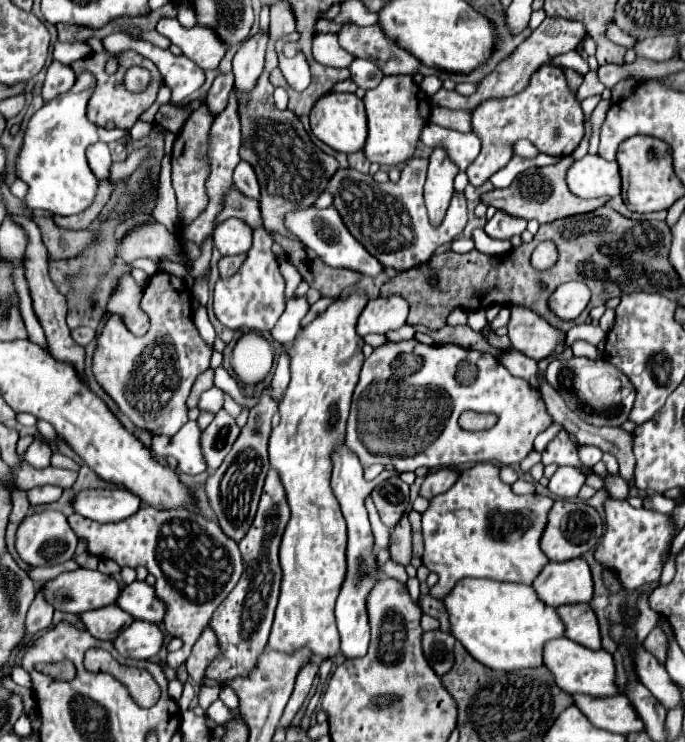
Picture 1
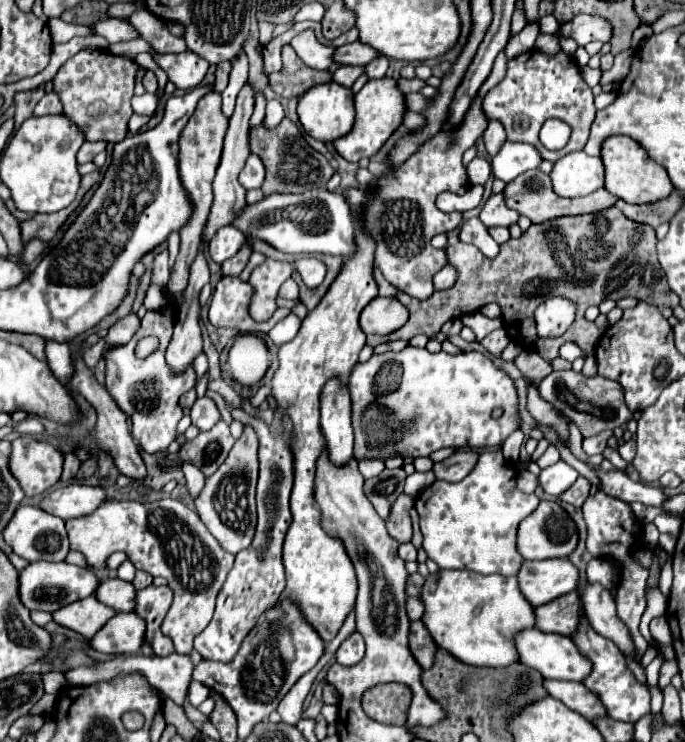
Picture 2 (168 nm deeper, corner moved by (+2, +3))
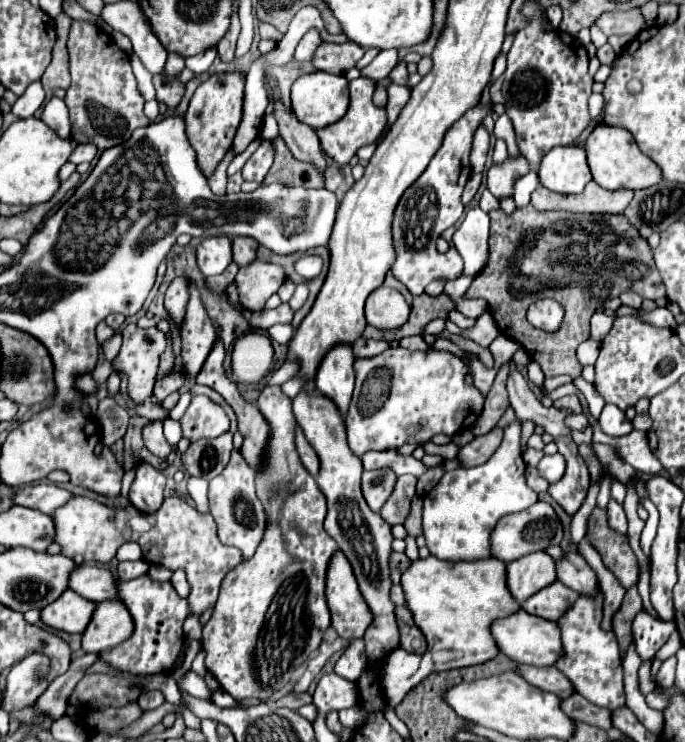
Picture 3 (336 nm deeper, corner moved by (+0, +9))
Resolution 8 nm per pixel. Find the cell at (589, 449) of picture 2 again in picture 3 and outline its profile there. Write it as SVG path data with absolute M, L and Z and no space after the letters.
M606 404L602 414L600 414L600 426L608 436L626 436L634 430L632 422L626 418L624 410L620 410L618 406Z

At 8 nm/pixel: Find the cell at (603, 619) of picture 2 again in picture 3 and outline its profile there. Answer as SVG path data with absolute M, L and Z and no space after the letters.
M566 552L556 560L556 578L578 594L596 594L598 588L596 572L578 552Z

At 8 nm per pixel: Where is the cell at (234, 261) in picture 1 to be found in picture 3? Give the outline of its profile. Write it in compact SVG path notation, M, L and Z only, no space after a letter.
M236 236L232 240L232 254L234 254L234 262L238 266L248 266L254 258L256 258L256 250L258 250L258 242L252 238L244 238L244 236Z

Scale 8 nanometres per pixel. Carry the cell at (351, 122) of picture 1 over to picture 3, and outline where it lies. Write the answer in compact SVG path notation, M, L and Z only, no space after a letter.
M312 72L312 74L302 74L294 84L292 84L292 110L298 116L300 122L308 124L310 128L326 128L334 122L338 122L346 110L348 110L348 80L344 76L328 74L328 72Z

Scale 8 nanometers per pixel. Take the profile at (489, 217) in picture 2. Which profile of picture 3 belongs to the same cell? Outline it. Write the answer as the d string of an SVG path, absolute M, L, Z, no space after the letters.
M524 156L506 158L502 164L492 164L488 170L488 188L496 198L504 198L512 194L514 180L530 172L530 164Z

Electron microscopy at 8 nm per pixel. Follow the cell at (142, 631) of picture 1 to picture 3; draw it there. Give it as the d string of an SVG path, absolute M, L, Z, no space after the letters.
M120 600L96 604L96 612L82 632L82 650L84 652L102 652L124 642L134 630L130 612Z

